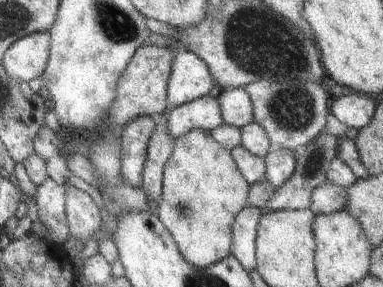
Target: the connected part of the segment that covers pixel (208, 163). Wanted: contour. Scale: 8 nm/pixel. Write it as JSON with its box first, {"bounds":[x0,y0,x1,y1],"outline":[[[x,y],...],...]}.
{"bounds":[155,130,250,268],"outline":[[[189,130],[174,140],[171,155],[163,168],[160,198],[155,216],[175,242],[181,258],[193,268],[205,268],[228,256],[231,246],[231,224],[239,210],[245,207],[245,198],[250,186],[243,180],[231,160],[230,150],[221,148],[211,140],[205,130]]]}

